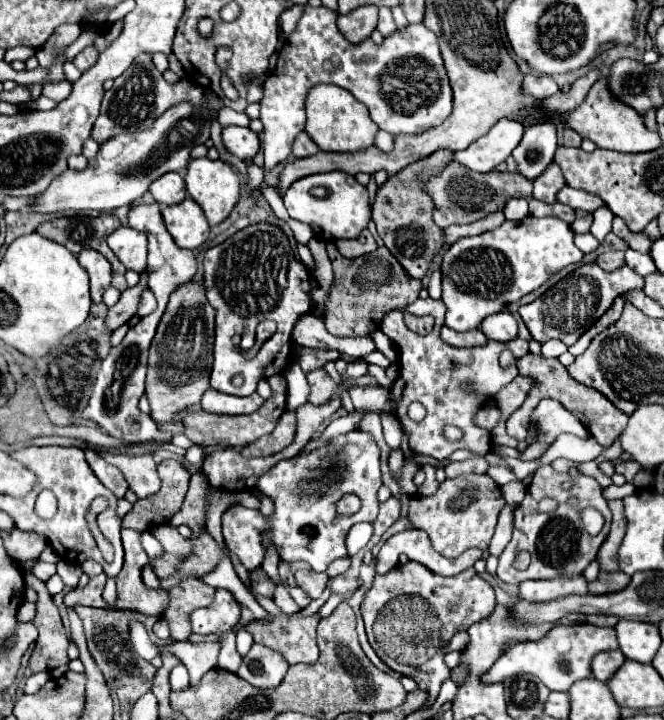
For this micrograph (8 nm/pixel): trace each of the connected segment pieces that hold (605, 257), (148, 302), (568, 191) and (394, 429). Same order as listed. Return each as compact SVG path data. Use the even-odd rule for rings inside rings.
M607 251L607 253L599 253L599 257L597 257L595 263L607 272L614 268L619 268L625 265L625 261L623 261L623 251Z
M145 289L145 293L141 295L141 301L139 301L139 307L137 307L137 315L139 315L139 317L145 317L145 315L149 315L151 311L155 311L155 307L157 307L155 295L153 295L149 289Z
M563 187L563 191L559 191L559 201L563 205L569 205L573 209L581 209L587 213L593 213L595 209L603 207L601 197L587 193L587 191L581 191L581 189L573 189L573 187Z
M381 415L383 417L383 433L385 433L385 441L389 447L399 449L401 447L401 431L399 431L399 423L395 419L391 419L389 415Z

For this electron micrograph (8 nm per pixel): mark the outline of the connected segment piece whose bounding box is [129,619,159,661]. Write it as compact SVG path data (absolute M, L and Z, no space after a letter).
M131 619L129 623L131 623L131 625L129 625L129 637L131 637L133 649L135 649L143 659L147 659L147 661L151 661L153 657L157 657L157 655L159 655L159 653L157 653L157 645L149 639L145 625L143 625L141 621L135 621L135 619Z

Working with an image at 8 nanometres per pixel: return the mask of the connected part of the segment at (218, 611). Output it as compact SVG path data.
M217 589L215 599L205 609L195 609L191 613L193 633L219 635L221 651L219 651L219 669L237 673L241 667L241 655L235 649L235 627L241 619L241 605L227 589Z

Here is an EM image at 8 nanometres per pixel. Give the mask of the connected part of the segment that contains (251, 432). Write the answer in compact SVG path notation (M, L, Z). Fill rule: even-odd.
M273 375L269 379L269 385L273 389L273 395L263 403L263 407L251 415L215 415L215 413L205 413L203 409L197 411L187 411L183 415L183 427L185 435L199 445L211 445L211 447L235 447L235 445L249 445L257 441L259 437L271 433L275 429L277 419L281 413L287 409L287 381L283 375Z

